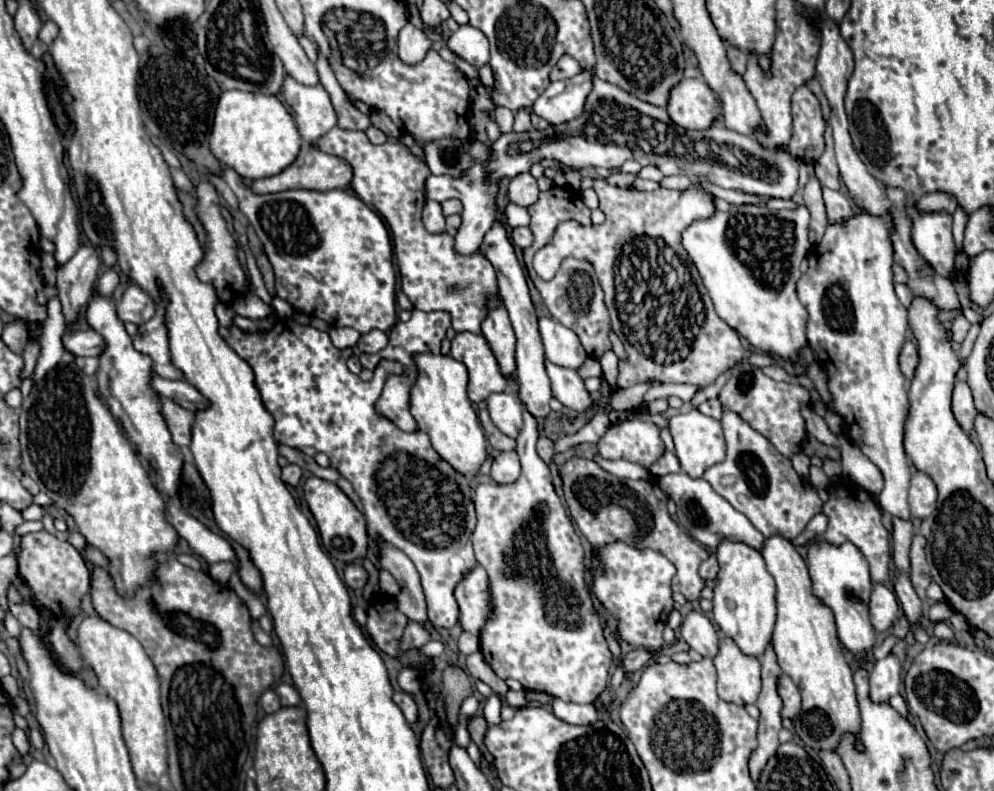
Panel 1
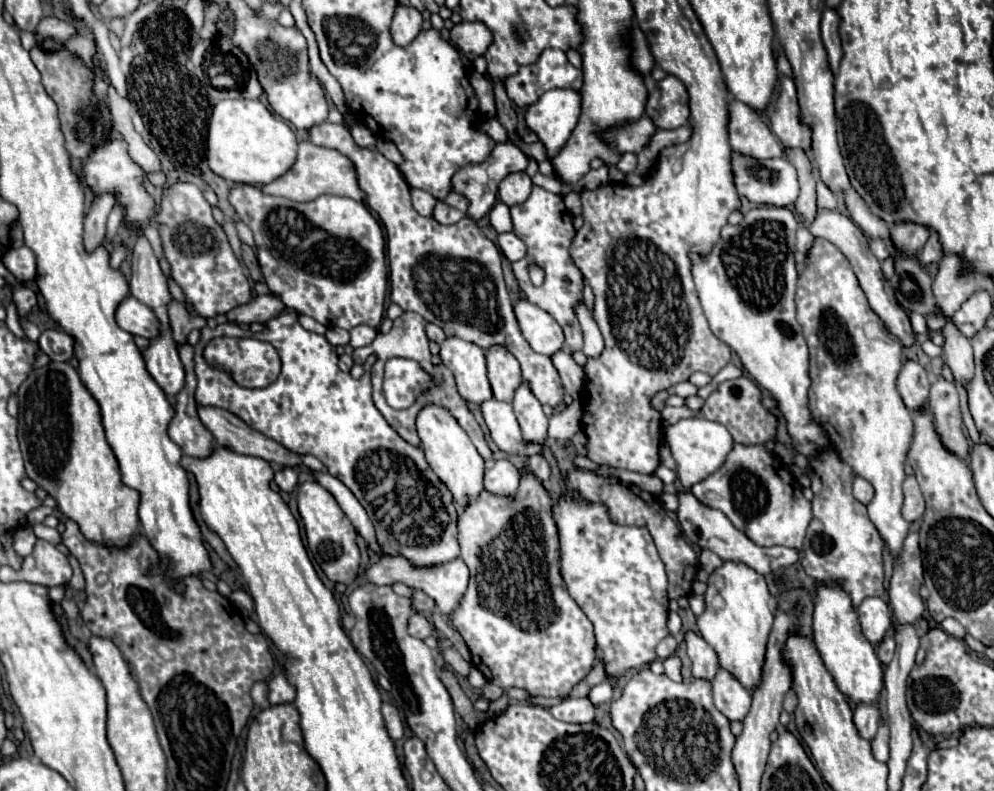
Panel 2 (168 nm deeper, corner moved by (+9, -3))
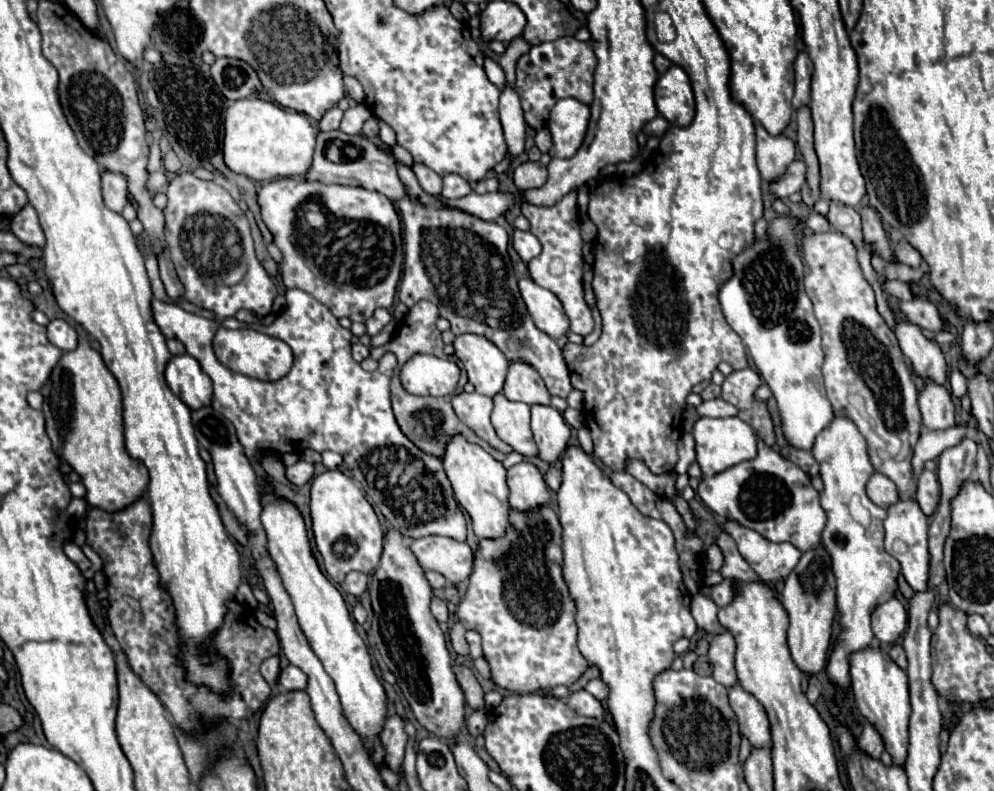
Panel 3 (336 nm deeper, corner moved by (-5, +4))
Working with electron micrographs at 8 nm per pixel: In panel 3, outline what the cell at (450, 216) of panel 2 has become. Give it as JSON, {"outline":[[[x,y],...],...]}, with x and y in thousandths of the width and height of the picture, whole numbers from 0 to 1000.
{"outline":[[[449,220],[447,223],[447,238],[445,238],[445,248],[447,250],[465,250],[469,245],[473,245],[473,233],[463,225],[461,220]]]}

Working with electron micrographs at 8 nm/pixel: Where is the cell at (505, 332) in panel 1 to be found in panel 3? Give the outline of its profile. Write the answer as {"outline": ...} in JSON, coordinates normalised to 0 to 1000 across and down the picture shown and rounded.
{"outline":[[[527,458],[513,460],[509,485],[507,485],[507,501],[511,506],[521,506],[531,513],[537,513],[537,511],[553,513],[553,498],[543,473]]]}

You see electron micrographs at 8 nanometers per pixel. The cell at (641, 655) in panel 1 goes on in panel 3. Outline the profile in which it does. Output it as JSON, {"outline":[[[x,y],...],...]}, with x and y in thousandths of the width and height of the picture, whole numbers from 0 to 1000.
{"outline":[[[596,842],[596,845],[592,845],[592,847],[590,847],[590,850],[588,850],[588,852],[586,852],[586,855],[584,855],[575,867],[573,867],[573,875],[586,872],[586,870],[596,860],[596,857],[602,857],[602,855],[604,855],[604,850],[602,850],[598,842]]]}

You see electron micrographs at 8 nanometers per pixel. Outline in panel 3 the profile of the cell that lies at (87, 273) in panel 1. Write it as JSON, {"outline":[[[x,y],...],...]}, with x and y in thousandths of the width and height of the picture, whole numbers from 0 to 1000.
{"outline":[[[105,215],[103,217],[103,248],[105,248],[105,258],[115,265],[115,268],[123,268],[123,263],[129,258],[129,233],[127,225],[115,217]]]}

